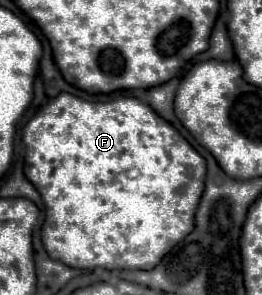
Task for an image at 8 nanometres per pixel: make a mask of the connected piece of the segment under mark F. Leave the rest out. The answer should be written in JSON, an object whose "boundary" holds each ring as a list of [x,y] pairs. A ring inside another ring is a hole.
{"boundary":[[[60,93],[28,121],[22,139],[28,147],[24,173],[46,205],[42,243],[52,259],[78,269],[154,269],[194,229],[194,213],[204,191],[206,161],[148,103],[136,97],[92,103]]]}

